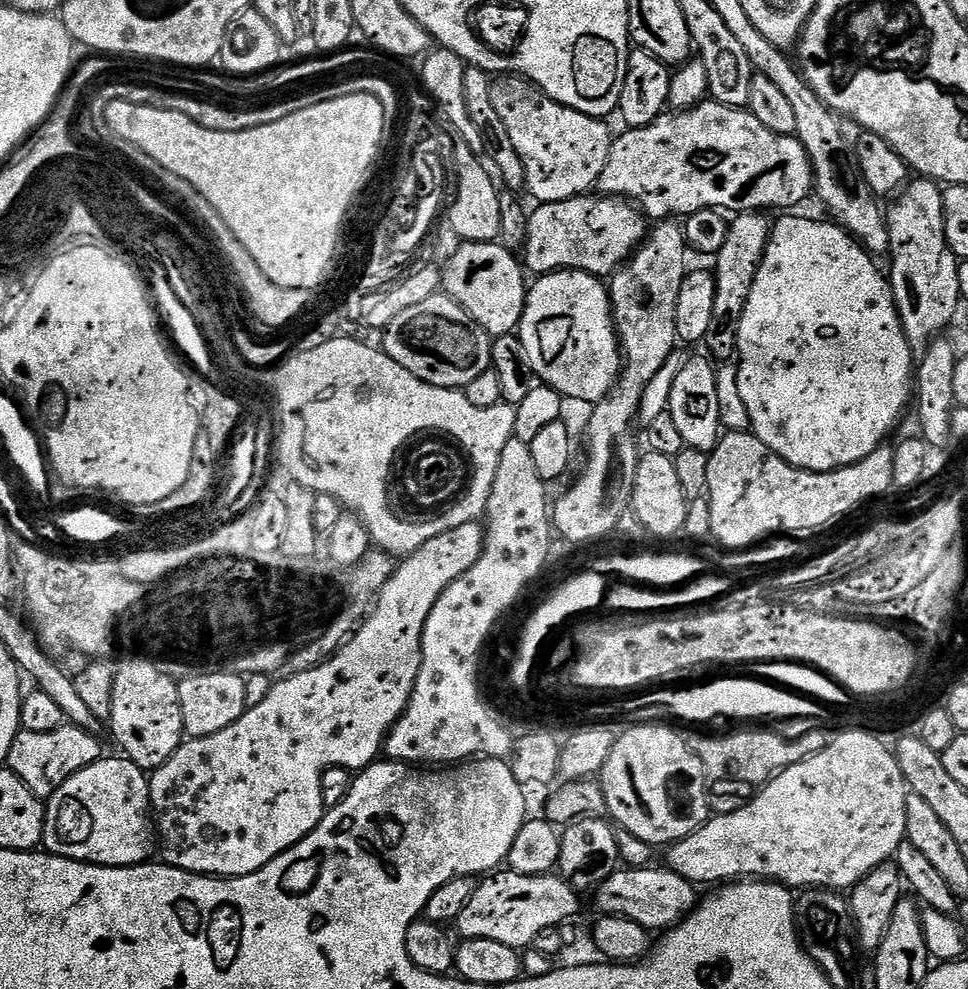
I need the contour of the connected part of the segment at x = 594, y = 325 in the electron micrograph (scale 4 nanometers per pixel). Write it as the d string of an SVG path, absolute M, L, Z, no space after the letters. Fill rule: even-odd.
M571 270L550 272L535 282L537 284L533 288L531 285L524 297L524 313L518 329L522 346L526 346L526 355L530 358L530 366L534 366L537 377L547 387L569 401L585 400L588 406L595 405L611 392L622 371L622 345L612 319L609 289L601 277Z

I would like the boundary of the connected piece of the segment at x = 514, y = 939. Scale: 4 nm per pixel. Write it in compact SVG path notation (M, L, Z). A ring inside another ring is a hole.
M500 870L477 883L474 898L466 902L466 910L458 914L454 925L464 940L490 938L490 942L502 942L502 946L524 950L534 944L538 934L546 927L560 926L563 920L570 919L580 908L579 898L577 890L559 875L527 876L511 870Z

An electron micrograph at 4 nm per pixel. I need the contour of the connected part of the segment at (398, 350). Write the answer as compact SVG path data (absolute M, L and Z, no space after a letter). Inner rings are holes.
M447 294L432 295L424 302L403 310L387 328L383 329L382 336L382 351L390 358L394 358L398 366L410 370L414 378L430 386L463 390L467 384L474 382L474 378L478 378L478 374L487 372L492 367L493 337L489 336L482 326L478 326L478 322L474 322L474 318L470 318L470 314L466 314L466 310L462 310L462 306Z

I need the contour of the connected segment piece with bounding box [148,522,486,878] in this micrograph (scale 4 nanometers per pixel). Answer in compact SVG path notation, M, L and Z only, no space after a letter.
M479 523L463 524L454 530L446 530L446 534L438 534L438 538L430 538L426 546L414 550L409 556L399 561L392 577L386 582L377 598L377 606L374 612L365 619L365 624L347 643L324 663L308 669L304 673L294 674L284 681L273 683L270 694L258 702L258 706L247 709L238 722L226 726L226 730L218 730L218 734L210 734L206 738L197 740L188 738L180 745L180 749L173 754L160 768L151 773L148 789L152 795L152 812L154 824L158 829L158 848L164 851L163 863L171 868L181 868L187 872L199 872L201 876L214 876L227 878L229 876L245 876L262 870L274 858L278 858L286 850L290 850L295 844L300 844L302 838L308 835L320 825L320 820L325 814L324 799L322 798L322 778L327 768L347 768L349 770L363 770L373 763L383 753L384 742L387 740L390 730L398 722L398 718L406 710L406 706L412 697L412 691L416 689L418 674L422 670L422 646L420 640L424 636L426 618L430 618L430 610L434 610L434 602L438 602L440 595L459 576L466 574L470 566L482 554L484 549L485 529Z

